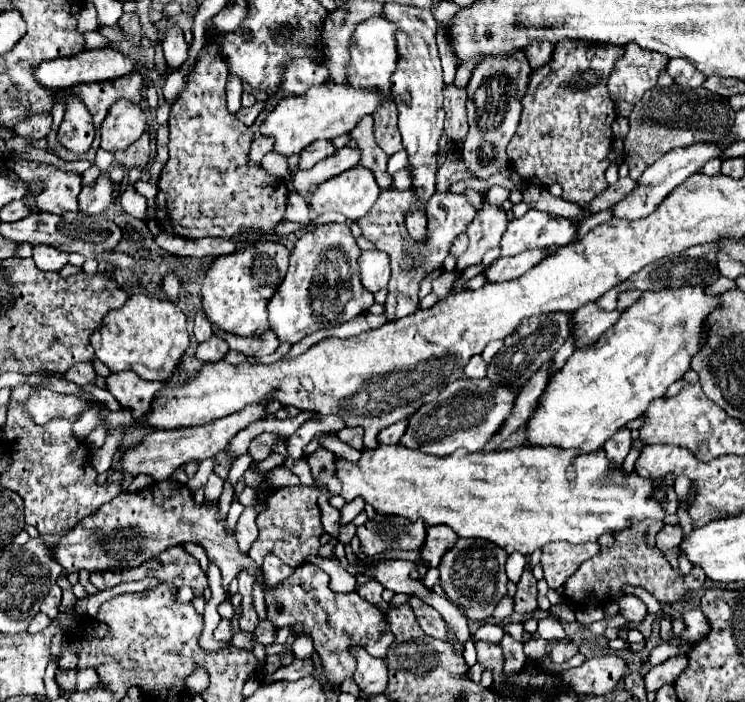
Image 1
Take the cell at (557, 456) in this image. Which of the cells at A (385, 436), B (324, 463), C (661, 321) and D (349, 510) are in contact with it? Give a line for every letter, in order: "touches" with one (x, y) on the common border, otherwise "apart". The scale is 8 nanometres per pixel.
A: touches (388, 444)
B: touches (336, 474)
C: touches (563, 448)
D: touches (356, 497)

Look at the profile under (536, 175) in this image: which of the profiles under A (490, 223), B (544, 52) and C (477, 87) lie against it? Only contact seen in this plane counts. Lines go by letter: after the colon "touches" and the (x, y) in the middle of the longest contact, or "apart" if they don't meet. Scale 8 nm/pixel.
A: apart
B: touches (548, 61)
C: touches (519, 120)

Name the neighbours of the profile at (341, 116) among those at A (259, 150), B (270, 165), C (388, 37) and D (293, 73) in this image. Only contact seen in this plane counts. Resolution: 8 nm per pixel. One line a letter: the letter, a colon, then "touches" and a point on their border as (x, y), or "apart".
A: touches (272, 140)
B: touches (280, 154)
C: touches (367, 89)
D: touches (308, 89)

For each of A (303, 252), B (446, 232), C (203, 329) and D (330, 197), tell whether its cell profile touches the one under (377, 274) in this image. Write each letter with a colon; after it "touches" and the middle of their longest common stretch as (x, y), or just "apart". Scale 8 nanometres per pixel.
A: touches (359, 276)
B: touches (390, 264)
C: apart
D: apart

